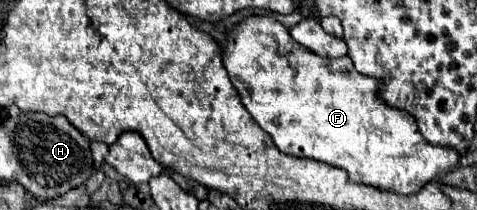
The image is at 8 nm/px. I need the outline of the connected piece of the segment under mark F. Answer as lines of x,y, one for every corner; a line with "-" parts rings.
250,16
238,22
232,30
228,30
228,40
220,48
224,68
228,70
244,108
256,124
272,136
274,144
284,154
320,160
346,170
350,180
398,194
414,194
436,174
448,172
458,164
460,154
456,150
440,148
422,140
414,118
408,116
408,112
390,108
376,98
380,80
362,76
348,56
330,60
314,56
314,52
306,52
306,48
294,42
288,30
270,16

